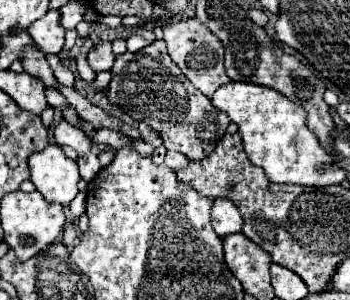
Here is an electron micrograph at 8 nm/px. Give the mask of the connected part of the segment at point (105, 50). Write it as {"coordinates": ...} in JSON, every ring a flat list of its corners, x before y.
{"coordinates":[[100,43,100,45,94,45,88,53,88,65,100,73,100,71,110,71,112,65,114,65,114,59,116,55,112,53,112,47,110,43]]}

